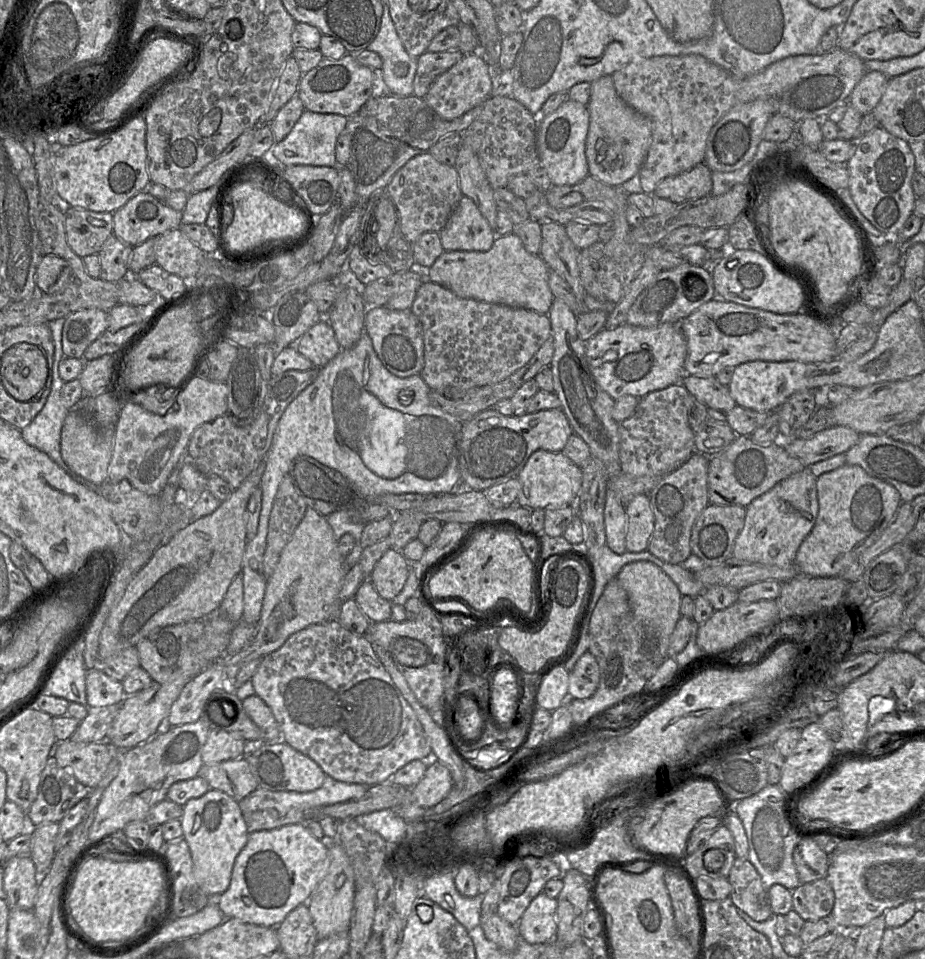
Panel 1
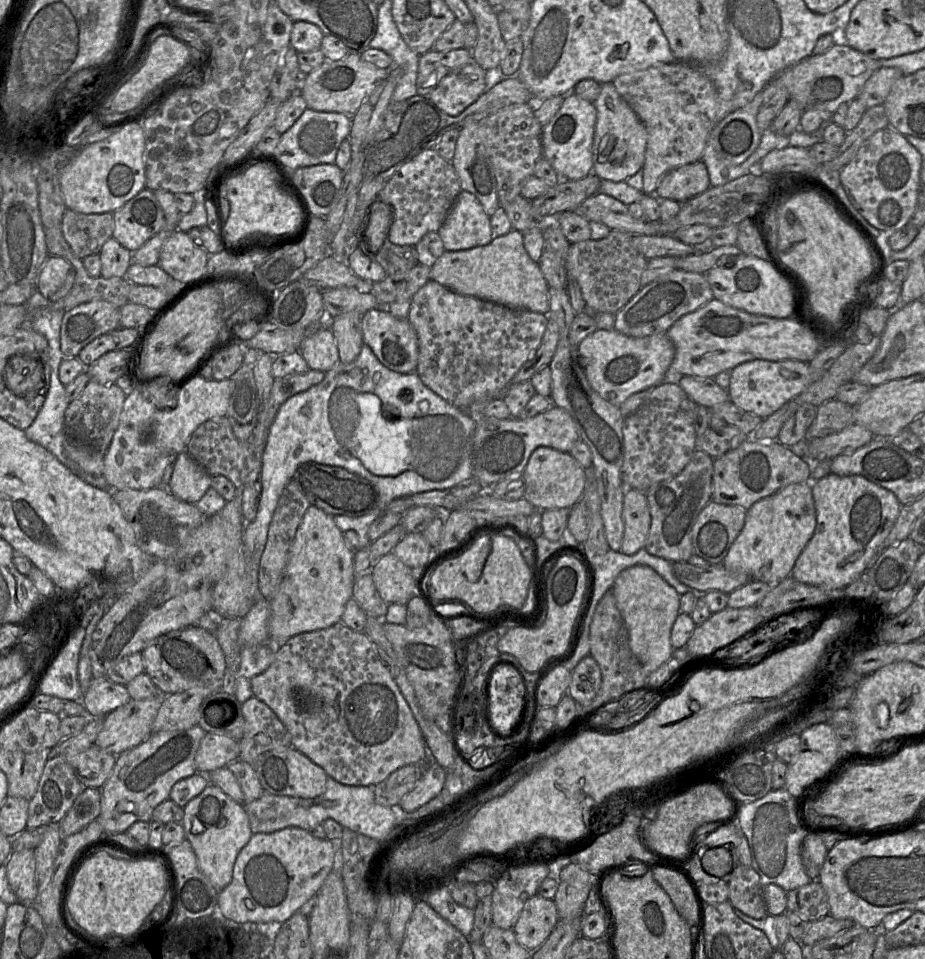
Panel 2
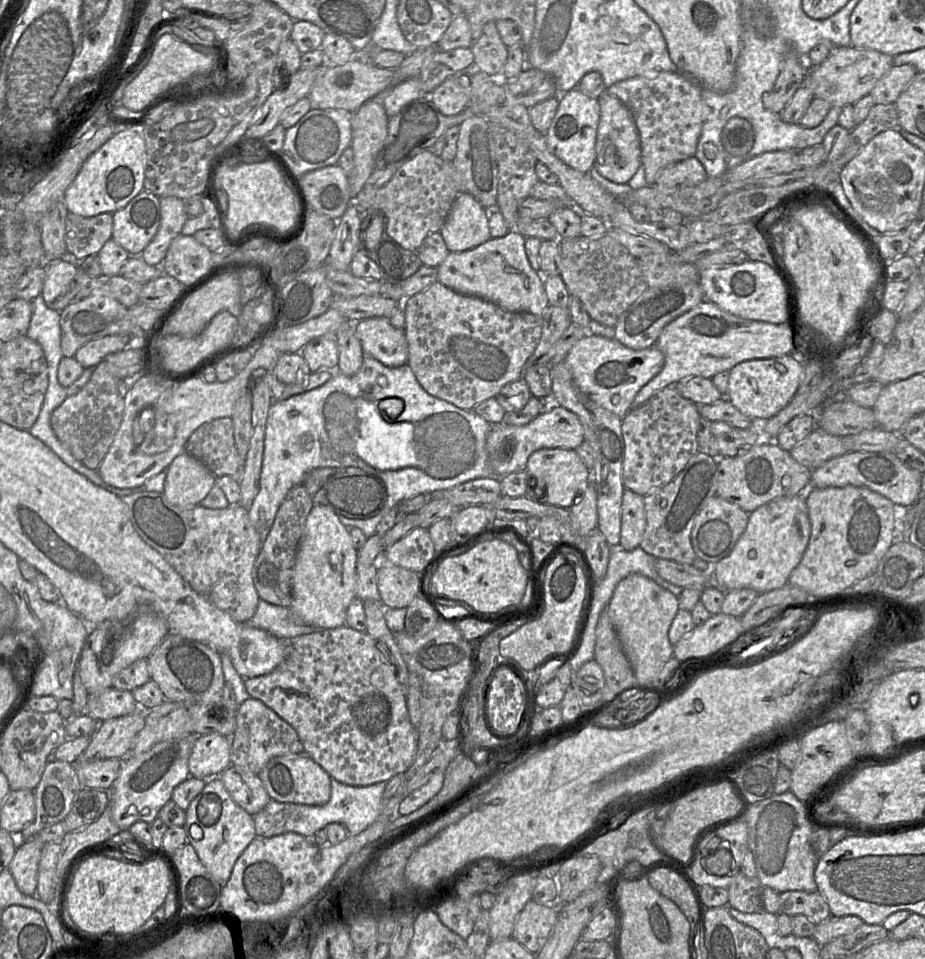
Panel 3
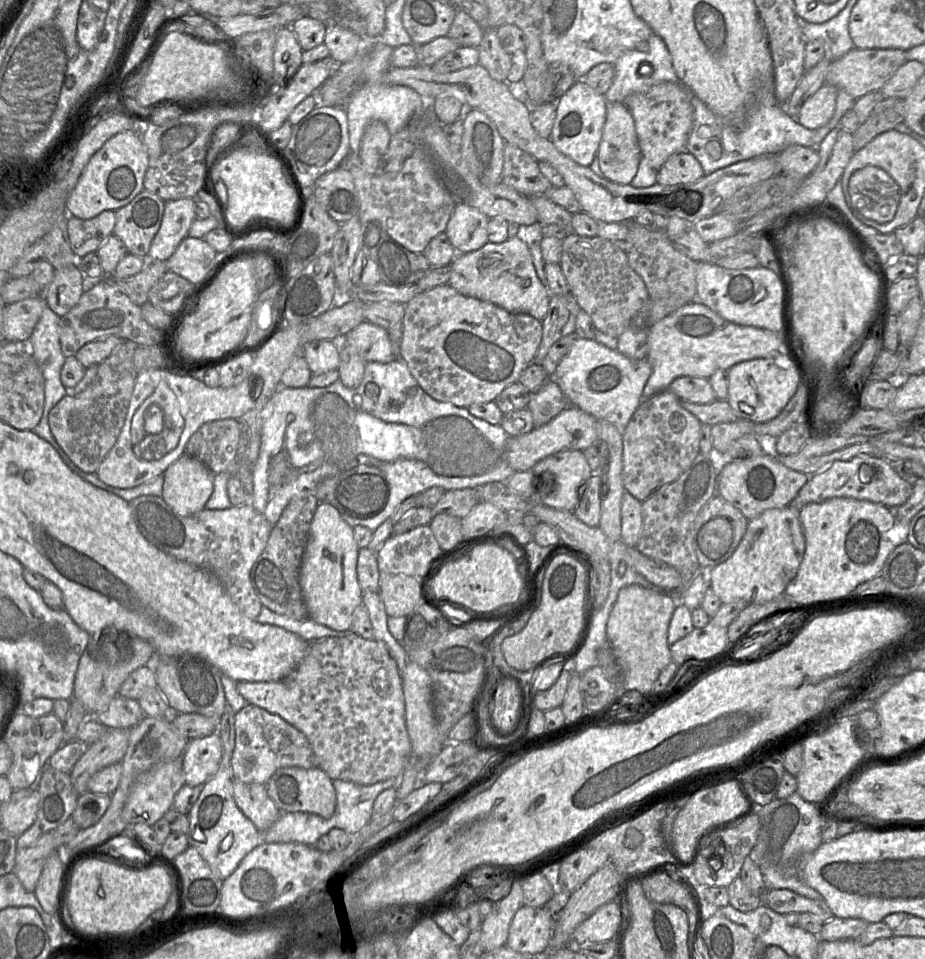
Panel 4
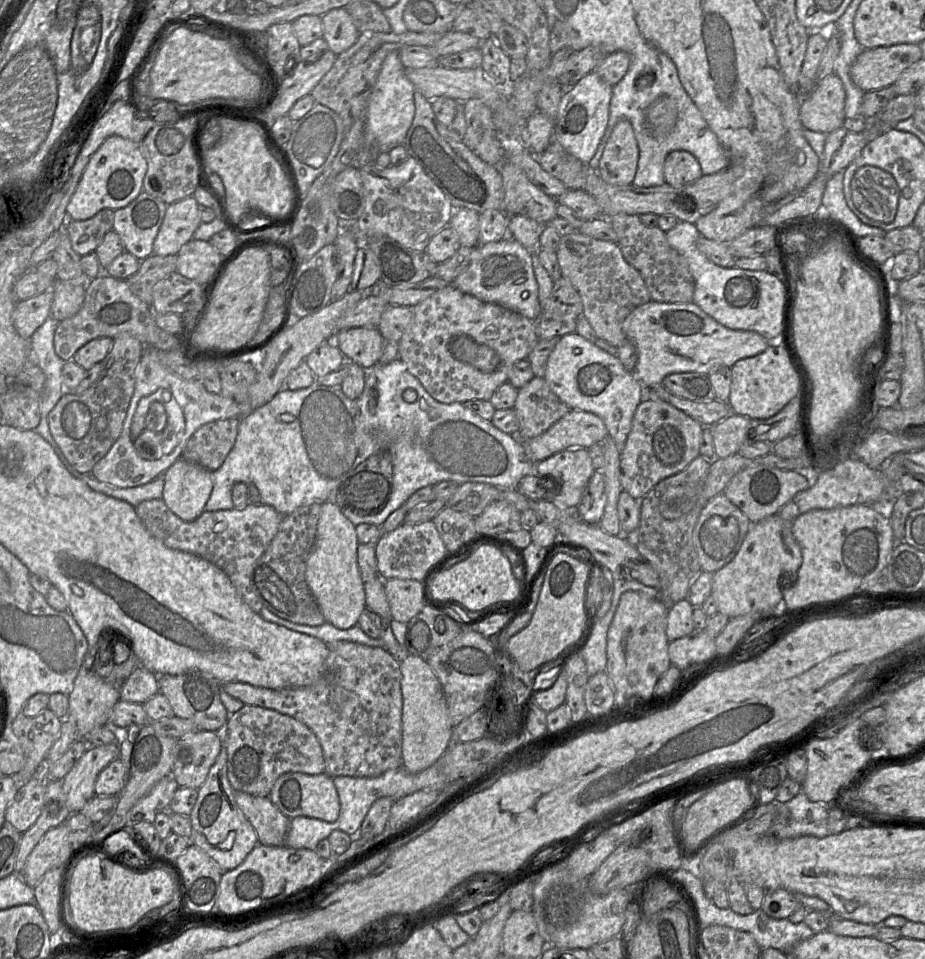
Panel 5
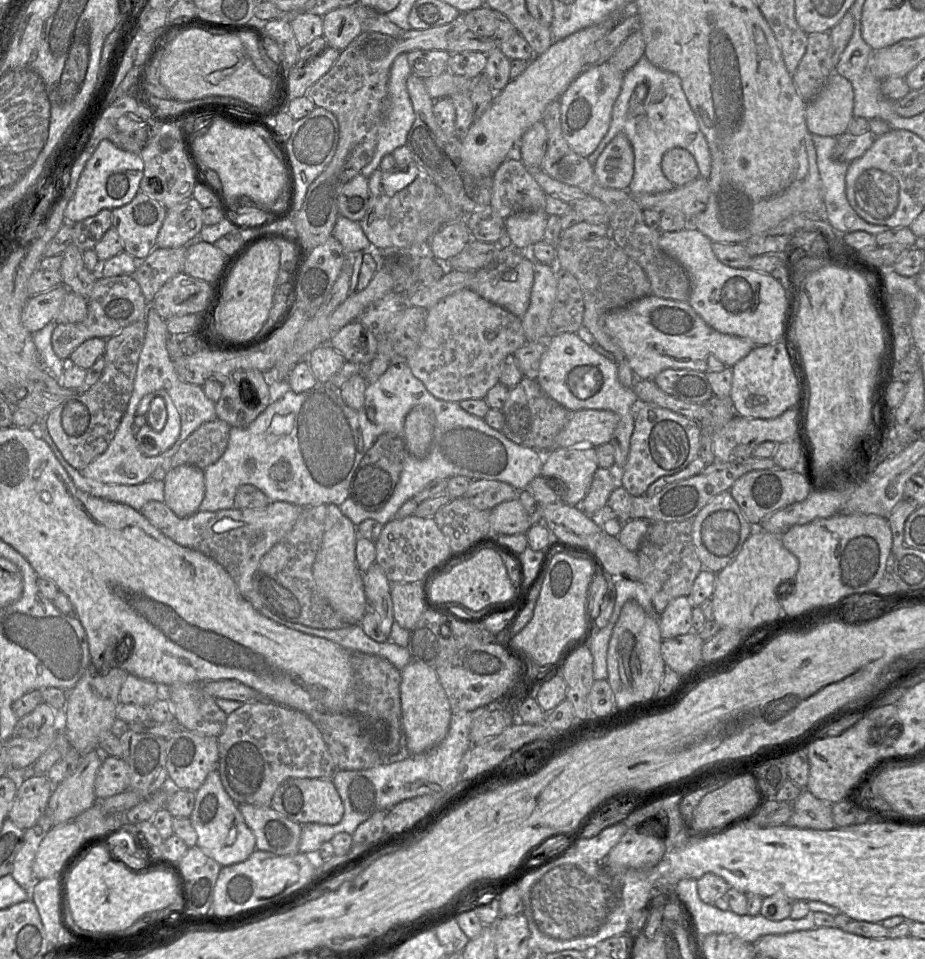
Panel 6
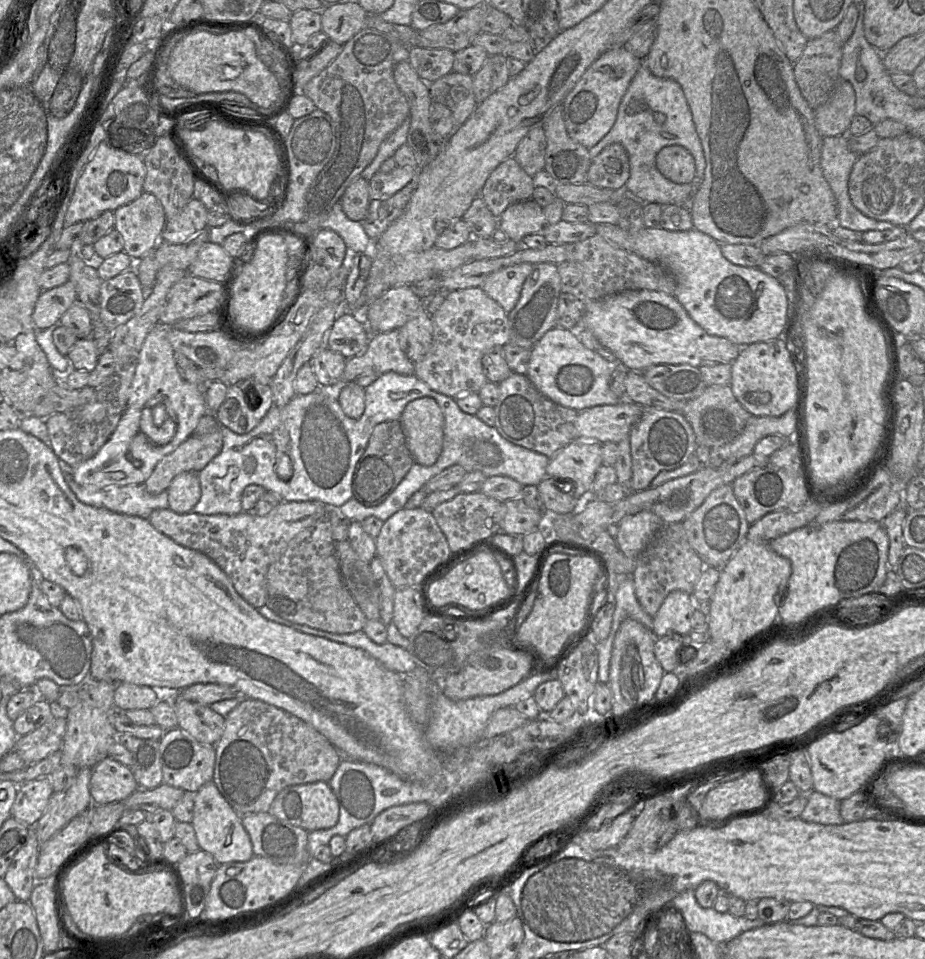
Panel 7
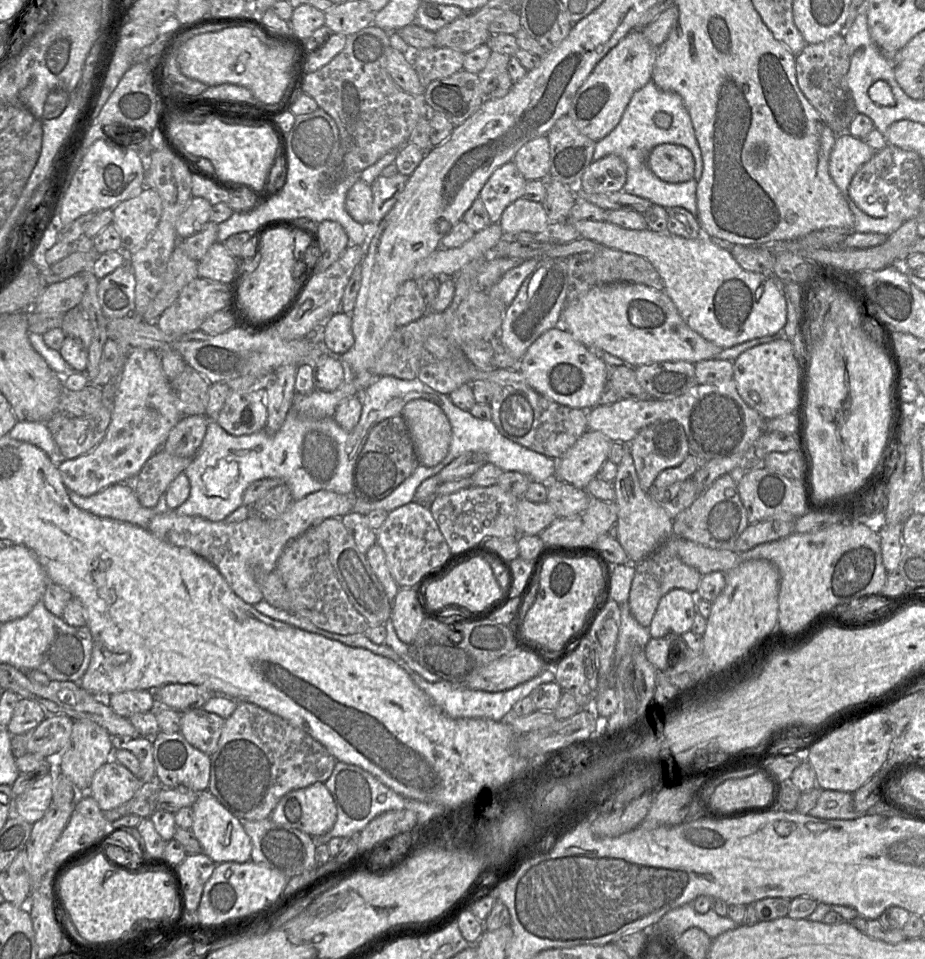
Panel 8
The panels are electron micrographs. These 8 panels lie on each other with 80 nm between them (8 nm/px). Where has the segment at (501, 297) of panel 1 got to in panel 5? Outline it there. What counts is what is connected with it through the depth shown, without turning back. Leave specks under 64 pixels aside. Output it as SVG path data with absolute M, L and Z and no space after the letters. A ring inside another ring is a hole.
M516 240L479 243L469 265L450 284L482 302L501 306L533 321L537 321L542 313L532 251Z

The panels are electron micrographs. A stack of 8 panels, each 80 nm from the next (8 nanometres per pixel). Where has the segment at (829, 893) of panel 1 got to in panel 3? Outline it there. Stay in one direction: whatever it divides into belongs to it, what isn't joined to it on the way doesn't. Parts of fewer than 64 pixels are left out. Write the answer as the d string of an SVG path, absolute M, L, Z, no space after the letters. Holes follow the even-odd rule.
M794 890L780 893L780 912L790 916L805 915L816 925L831 916L830 907L819 891Z

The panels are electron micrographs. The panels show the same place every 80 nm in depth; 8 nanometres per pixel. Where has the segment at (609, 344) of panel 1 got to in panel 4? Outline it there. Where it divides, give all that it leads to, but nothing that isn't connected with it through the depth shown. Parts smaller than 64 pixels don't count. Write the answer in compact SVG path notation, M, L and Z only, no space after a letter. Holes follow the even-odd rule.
M577 337L558 364L554 380L570 405L580 408L597 420L612 423L623 435L633 413L644 400L643 389L651 371L646 358L630 359L617 349L610 349L595 340Z

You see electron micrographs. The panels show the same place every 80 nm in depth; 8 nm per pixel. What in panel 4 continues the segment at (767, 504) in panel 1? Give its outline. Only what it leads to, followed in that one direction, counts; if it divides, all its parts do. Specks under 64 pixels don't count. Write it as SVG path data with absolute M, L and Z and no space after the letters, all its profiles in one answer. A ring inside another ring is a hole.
M786 506L771 508L749 520L738 547L725 562L707 572L709 588L722 604L739 600L763 604L785 593L804 556L805 538L799 510Z

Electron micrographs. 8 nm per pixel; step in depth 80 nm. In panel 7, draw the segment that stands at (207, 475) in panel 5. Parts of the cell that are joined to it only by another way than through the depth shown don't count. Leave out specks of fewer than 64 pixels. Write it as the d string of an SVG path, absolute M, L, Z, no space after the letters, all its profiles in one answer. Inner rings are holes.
M181 472L173 478L168 489L168 503L171 510L179 514L191 512L201 497L197 472Z

